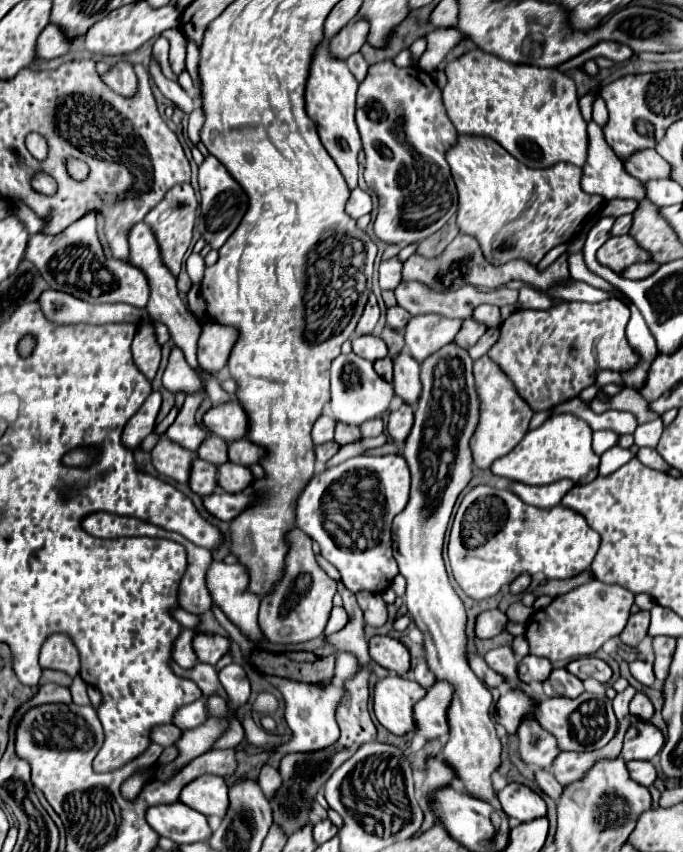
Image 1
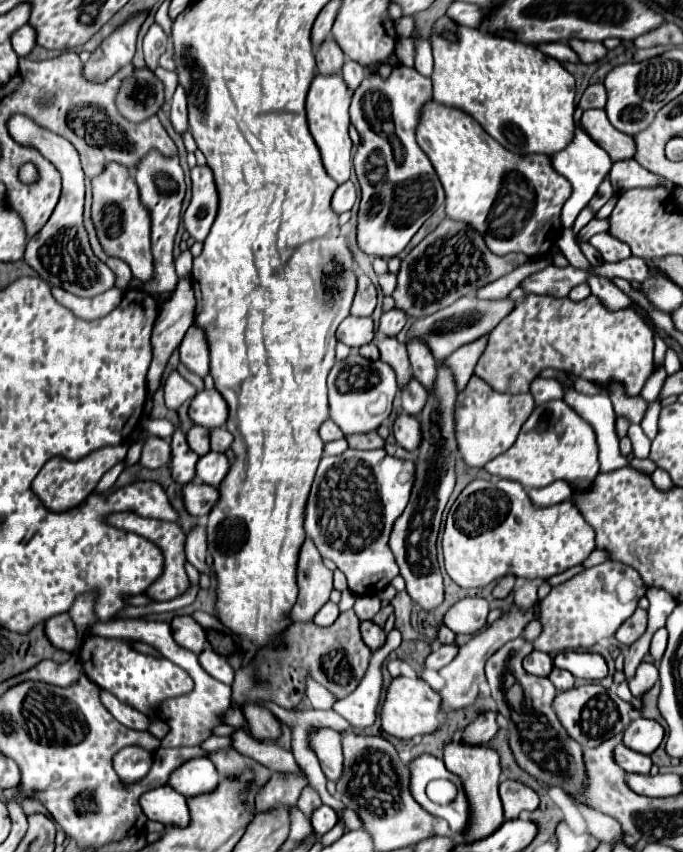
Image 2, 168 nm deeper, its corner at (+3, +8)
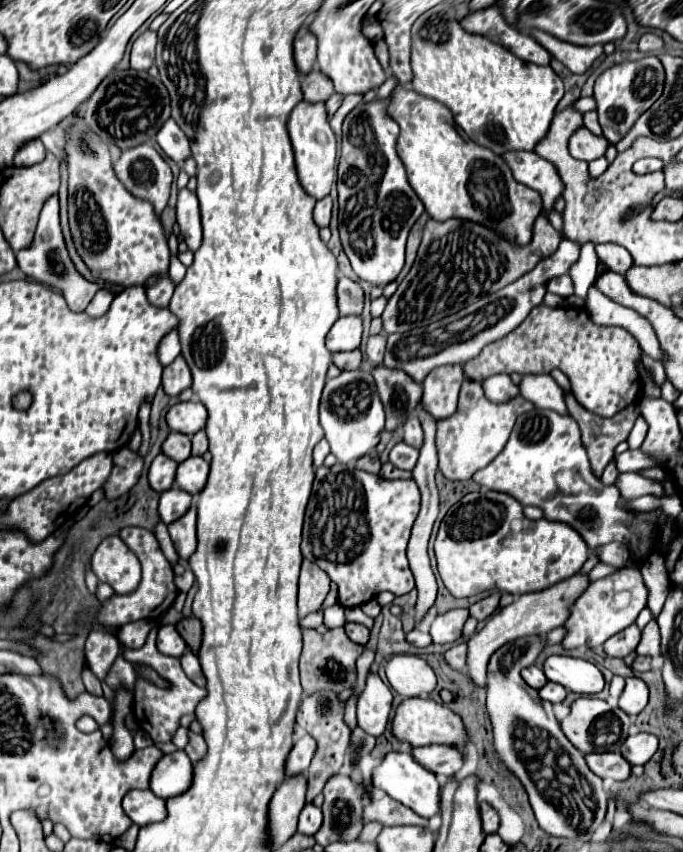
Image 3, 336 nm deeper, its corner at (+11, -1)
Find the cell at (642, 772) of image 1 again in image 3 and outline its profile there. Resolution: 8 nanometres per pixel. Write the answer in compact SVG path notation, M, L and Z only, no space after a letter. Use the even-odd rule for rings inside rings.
M615 752L585 754L585 762L601 778L627 780L631 774L631 764L621 754L615 754Z

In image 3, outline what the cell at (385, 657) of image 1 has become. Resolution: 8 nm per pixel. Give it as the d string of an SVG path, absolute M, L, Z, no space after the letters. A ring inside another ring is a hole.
M347 622L347 624L345 624L345 632L347 632L347 636L349 636L353 642L357 642L357 644L361 644L361 646L365 646L367 640L369 640L369 630L367 630L365 626L361 626L361 624Z

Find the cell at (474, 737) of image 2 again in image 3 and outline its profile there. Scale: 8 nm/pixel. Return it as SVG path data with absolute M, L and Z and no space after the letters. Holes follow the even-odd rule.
M425 746L425 748L413 748L413 758L421 762L427 770L431 770L435 776L453 776L463 766L463 756L453 746Z

